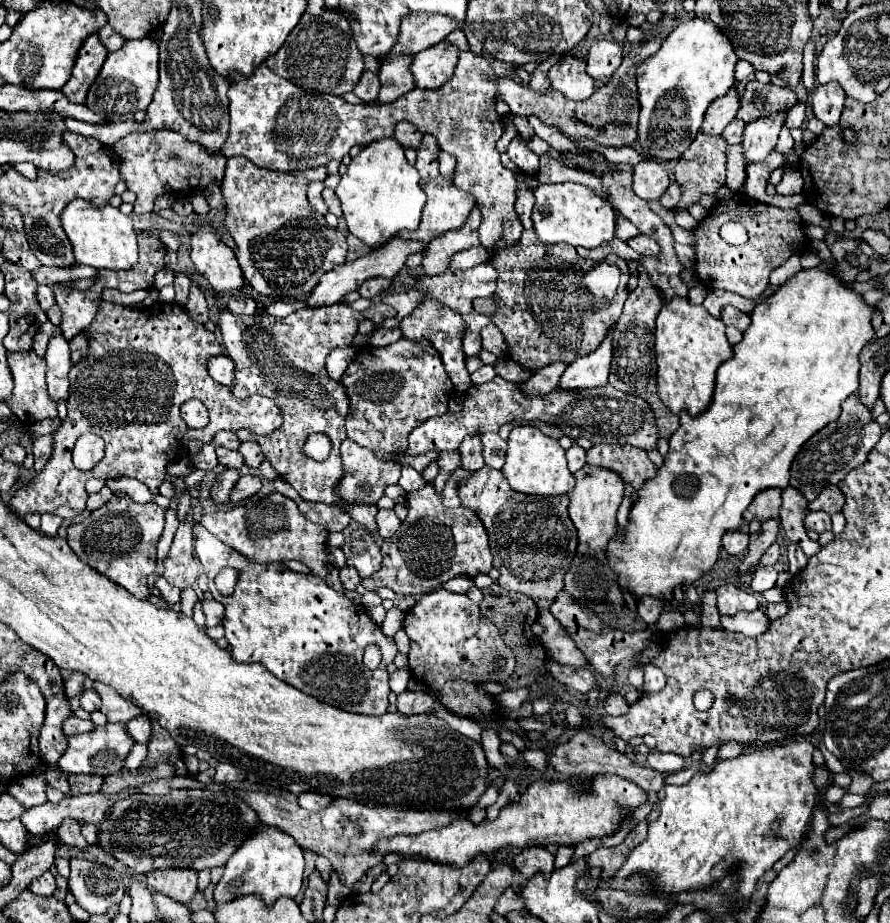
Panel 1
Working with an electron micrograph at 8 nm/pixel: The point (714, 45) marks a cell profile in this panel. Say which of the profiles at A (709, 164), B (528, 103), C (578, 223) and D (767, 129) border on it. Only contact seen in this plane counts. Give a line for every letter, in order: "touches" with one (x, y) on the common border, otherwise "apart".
A: touches (690, 143)
B: touches (637, 88)
C: apart
D: apart

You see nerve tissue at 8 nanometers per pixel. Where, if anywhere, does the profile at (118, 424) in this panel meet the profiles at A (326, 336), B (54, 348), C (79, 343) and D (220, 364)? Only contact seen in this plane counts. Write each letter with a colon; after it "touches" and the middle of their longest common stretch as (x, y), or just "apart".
A: touches (264, 397)
B: touches (69, 383)
C: touches (86, 350)
D: touches (209, 373)

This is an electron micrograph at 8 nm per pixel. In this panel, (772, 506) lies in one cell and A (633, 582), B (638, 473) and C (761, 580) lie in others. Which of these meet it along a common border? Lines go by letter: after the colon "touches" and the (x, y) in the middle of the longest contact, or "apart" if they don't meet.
A: touches (755, 496)
B: apart
C: apart

